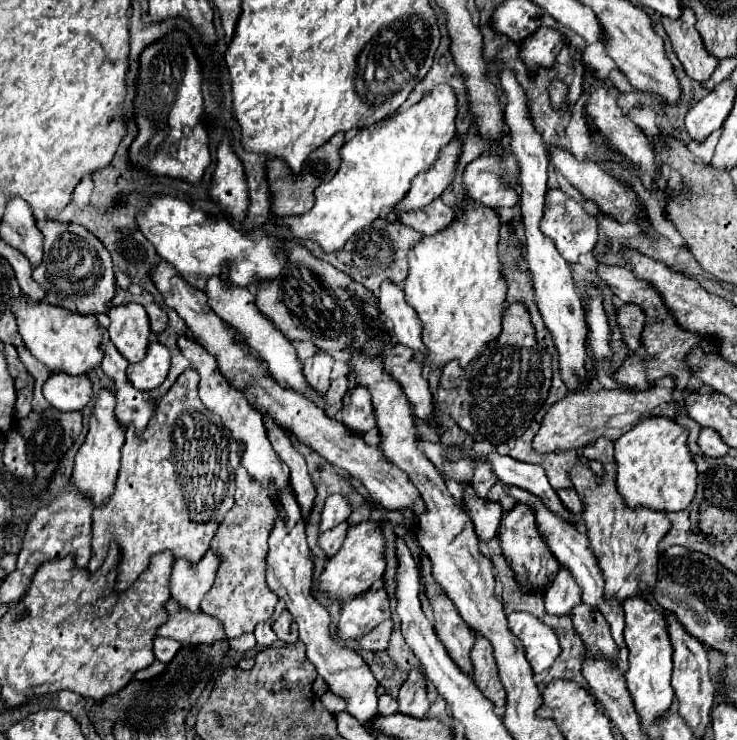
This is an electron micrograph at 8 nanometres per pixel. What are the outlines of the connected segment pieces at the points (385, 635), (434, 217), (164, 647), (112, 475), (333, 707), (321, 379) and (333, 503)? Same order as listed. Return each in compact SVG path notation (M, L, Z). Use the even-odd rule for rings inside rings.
M387 619L379 627L375 627L375 631L371 631L365 637L361 637L359 645L363 649L367 649L367 651L383 651L387 647L387 641L389 641L389 635L391 635L391 627L393 627L393 621Z
M435 199L425 209L407 211L399 215L399 221L423 235L435 235L455 221L455 211L441 199Z
M155 637L153 639L153 653L161 663L169 663L169 659L173 659L173 655L179 651L179 643L173 639L165 639L165 637Z
M101 389L95 399L95 407L89 419L89 431L87 431L85 443L75 455L75 469L71 475L73 487L89 495L93 499L93 507L103 507L105 503L109 503L115 489L117 473L119 473L119 455L121 455L123 439L125 439L125 429L117 423L117 419L113 419L113 407L115 407L113 391Z
M325 691L325 695L321 697L321 703L325 705L325 709L329 713L339 713L347 707L347 699L341 697L341 695L335 695L333 691Z
M315 353L311 359L305 361L303 371L305 377L309 379L309 383L313 383L313 387L317 387L317 391L325 393L329 387L329 373L333 367L333 357L327 353Z
M331 495L321 511L321 523L319 523L319 531L327 531L333 529L335 525L347 521L351 513L351 507L347 503L347 499L343 495Z

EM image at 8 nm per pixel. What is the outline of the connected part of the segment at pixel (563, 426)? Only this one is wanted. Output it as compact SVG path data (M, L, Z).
M665 377L649 391L607 391L607 389L585 389L577 393L567 393L565 399L553 403L541 423L539 433L533 439L533 447L539 453L555 453L555 451L567 451L567 449L581 449L593 439L607 437L617 439L629 429L633 429L641 419L653 417L653 415L665 415L673 419L675 415L675 403L671 397L673 391L673 379Z

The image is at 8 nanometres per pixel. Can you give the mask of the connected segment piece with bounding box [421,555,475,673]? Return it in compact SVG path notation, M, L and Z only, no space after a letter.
M421 555L421 577L425 585L427 599L431 601L431 607L435 611L435 631L449 655L455 663L459 663L461 671L471 673L471 659L469 651L473 647L473 631L467 627L467 623L461 619L459 611L453 607L451 599L441 591L439 583L431 575L431 563L425 555Z

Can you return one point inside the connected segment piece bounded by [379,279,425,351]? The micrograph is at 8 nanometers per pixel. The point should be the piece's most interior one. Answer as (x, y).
(406, 327)

